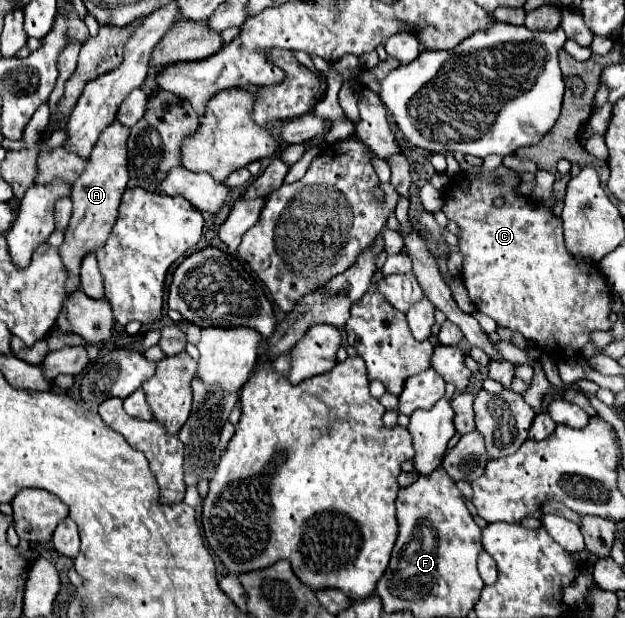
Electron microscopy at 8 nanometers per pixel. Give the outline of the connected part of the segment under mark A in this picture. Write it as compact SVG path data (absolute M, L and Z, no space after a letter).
M113 121L95 143L89 157L89 165L85 167L81 177L73 183L73 195L71 195L73 215L65 233L65 241L59 247L61 259L69 271L69 281L67 281L69 293L77 289L81 259L87 253L97 251L99 247L105 245L105 239L109 237L117 221L117 209L119 209L121 195L127 189L127 179L129 179L127 177L127 137L129 137L129 129L123 127L119 121Z

